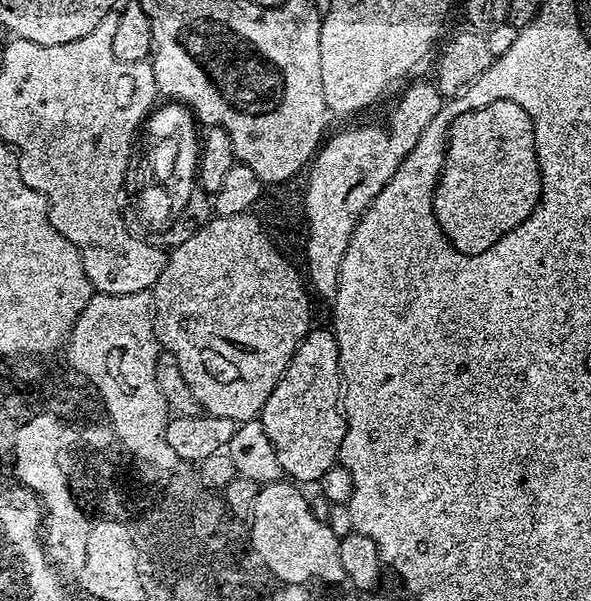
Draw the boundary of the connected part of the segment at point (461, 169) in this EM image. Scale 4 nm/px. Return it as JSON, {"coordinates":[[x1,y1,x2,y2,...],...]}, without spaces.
{"coordinates":[[492,101,453,122,433,206,439,226,456,250,464,255,488,251,532,214,540,196,536,126,520,104]]}

